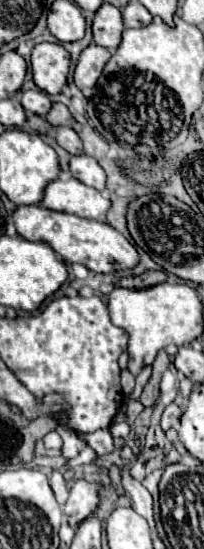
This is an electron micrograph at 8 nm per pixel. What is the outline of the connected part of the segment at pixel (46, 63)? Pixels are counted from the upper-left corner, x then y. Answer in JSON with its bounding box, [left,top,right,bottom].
[31,44,71,96]

